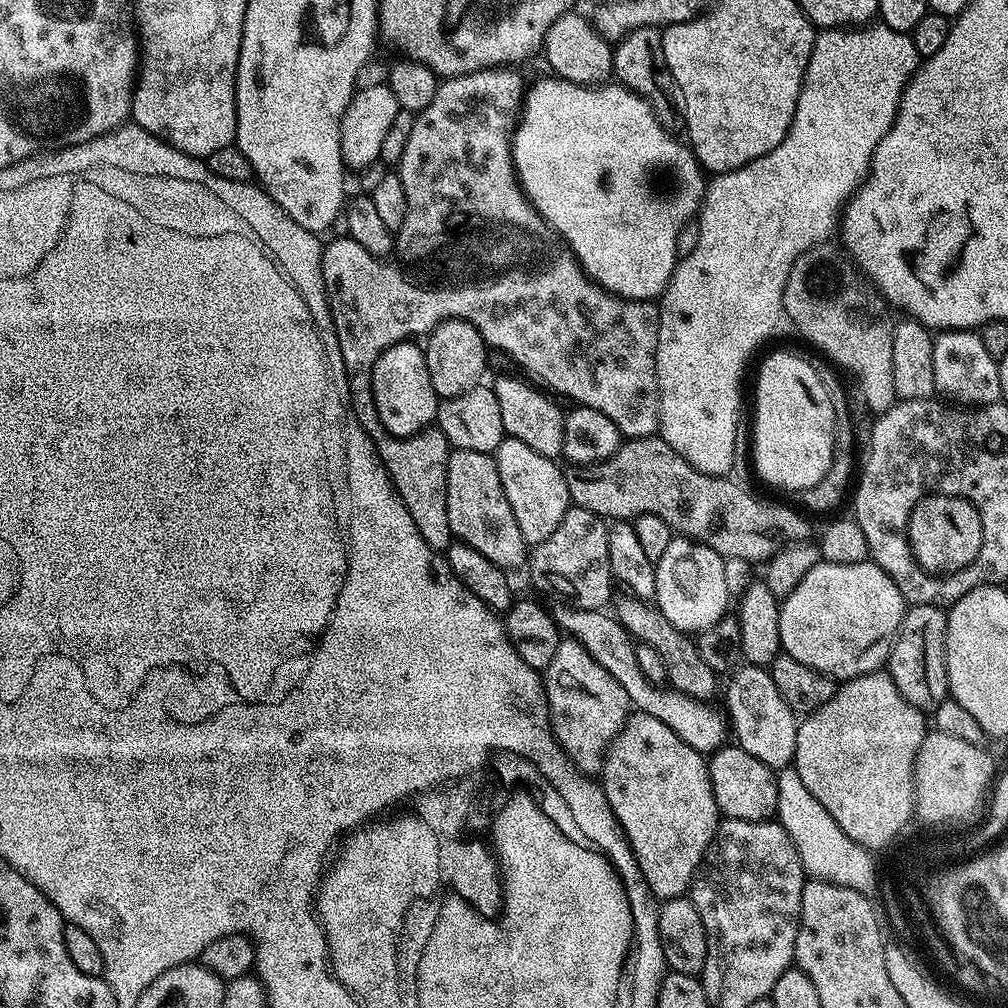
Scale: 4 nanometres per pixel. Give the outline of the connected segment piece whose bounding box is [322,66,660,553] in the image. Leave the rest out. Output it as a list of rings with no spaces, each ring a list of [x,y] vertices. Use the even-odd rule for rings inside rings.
[[[508,66],[483,68],[481,72],[471,72],[470,74],[441,79],[436,86],[434,102],[430,102],[430,106],[426,106],[426,110],[415,113],[414,130],[410,130],[410,138],[406,141],[406,150],[402,150],[402,158],[398,165],[398,171],[402,178],[402,190],[406,190],[406,218],[394,234],[394,252],[395,255],[400,255],[400,260],[381,258],[370,254],[370,250],[366,250],[366,246],[354,242],[351,236],[347,234],[341,235],[341,240],[332,240],[329,244],[327,241],[322,248],[324,293],[328,299],[332,325],[338,338],[338,350],[342,354],[342,366],[346,370],[352,409],[362,426],[362,430],[366,430],[366,434],[375,444],[376,452],[380,455],[380,461],[383,462],[384,469],[388,471],[388,476],[392,479],[392,485],[396,487],[396,493],[399,494],[401,502],[406,506],[406,510],[410,510],[410,518],[414,518],[414,526],[418,526],[418,534],[422,534],[426,546],[433,548],[438,553],[443,553],[454,540],[450,530],[450,518],[446,510],[450,445],[445,436],[438,430],[425,430],[416,433],[415,436],[392,436],[380,424],[380,420],[376,416],[376,403],[372,393],[372,367],[374,362],[378,362],[380,355],[390,346],[411,341],[413,338],[427,337],[428,333],[444,320],[465,320],[470,326],[474,326],[478,330],[478,334],[482,334],[485,345],[489,349],[495,350],[497,348],[498,351],[512,356],[513,362],[525,372],[521,373],[529,381],[543,386],[549,393],[555,394],[557,397],[565,396],[566,399],[572,400],[568,402],[575,402],[577,405],[593,408],[606,414],[606,418],[610,418],[610,422],[614,422],[618,426],[621,437],[655,436],[660,427],[660,391],[656,377],[660,309],[652,302],[621,300],[619,297],[605,292],[599,285],[592,283],[585,276],[580,265],[577,264],[575,256],[557,243],[544,219],[525,199],[512,166],[512,148],[510,145],[514,131],[514,117],[517,115],[525,91],[526,84],[520,81],[520,76],[516,70]]]

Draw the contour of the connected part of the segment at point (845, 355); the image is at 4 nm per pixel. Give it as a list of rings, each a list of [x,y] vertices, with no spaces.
[[[832,242],[816,244],[796,259],[790,270],[790,278],[786,278],[783,315],[787,319],[789,316],[793,326],[814,347],[821,348],[825,352],[821,353],[837,369],[849,368],[856,375],[865,402],[873,408],[873,413],[879,414],[890,410],[898,400],[894,390],[894,342],[892,341],[894,320],[893,317],[888,317],[888,312],[890,313],[888,301],[869,279],[867,272],[843,247],[835,248],[834,245],[835,243]]]

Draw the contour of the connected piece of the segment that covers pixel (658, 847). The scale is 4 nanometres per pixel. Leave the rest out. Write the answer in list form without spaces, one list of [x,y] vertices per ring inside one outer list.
[[[643,714],[629,715],[624,729],[619,732],[604,758],[602,787],[618,822],[624,838],[632,848],[646,886],[653,897],[661,901],[683,897],[692,887],[692,880],[700,871],[706,850],[716,837],[716,828],[722,819],[720,807],[716,805],[714,790],[708,773],[705,753],[695,752],[666,722]]]

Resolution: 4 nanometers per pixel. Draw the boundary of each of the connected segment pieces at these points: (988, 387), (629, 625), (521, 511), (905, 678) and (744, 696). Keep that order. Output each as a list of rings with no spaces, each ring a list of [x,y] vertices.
[[[944,330],[933,339],[936,392],[956,406],[983,406],[1002,400],[1000,365],[997,357],[982,346],[982,338],[972,330]]]
[[[620,594],[615,597],[614,615],[620,625],[628,632],[633,641],[650,646],[658,658],[662,658],[662,666],[666,666],[666,681],[675,691],[692,696],[703,702],[711,701],[711,696],[716,692],[718,674],[702,662],[696,649],[696,641],[687,632],[680,632],[666,620],[655,606],[637,600],[630,594]]]
[[[505,435],[494,455],[502,478],[502,490],[506,490],[506,498],[510,502],[510,510],[514,510],[522,538],[529,546],[546,542],[546,538],[558,530],[558,522],[562,522],[572,504],[566,472],[559,468],[556,460],[538,454],[538,450],[530,450],[526,442],[518,442],[518,438],[510,435]]]
[[[913,604],[905,611],[900,623],[900,633],[892,644],[886,671],[894,686],[910,702],[921,710],[935,710],[942,701],[949,699],[948,663],[944,643],[948,637],[948,618],[943,607],[934,604]]]
[[[745,663],[734,668],[727,680],[726,716],[737,745],[768,768],[789,767],[795,759],[799,721],[775,686],[771,671],[763,665]]]

